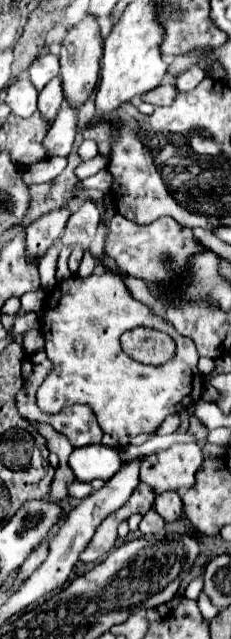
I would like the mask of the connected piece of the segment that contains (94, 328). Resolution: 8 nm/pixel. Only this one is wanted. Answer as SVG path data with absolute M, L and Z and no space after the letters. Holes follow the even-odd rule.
M98 264L88 278L72 274L66 282L56 284L46 296L40 330L44 330L52 370L38 388L38 408L46 414L58 414L72 404L90 406L104 430L102 444L122 450L128 446L130 438L154 432L166 416L178 414L188 404L192 382L198 374L194 342L178 336L162 314L134 300L120 276L104 266ZM138 326L150 326L172 334L176 342L174 360L156 368L126 356L120 348L120 334Z

